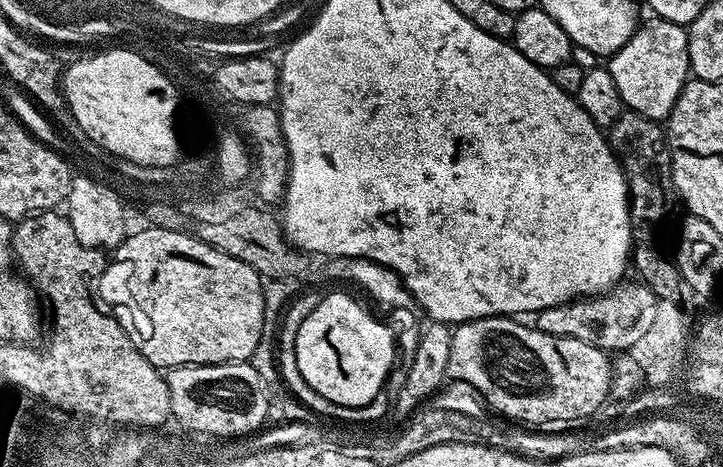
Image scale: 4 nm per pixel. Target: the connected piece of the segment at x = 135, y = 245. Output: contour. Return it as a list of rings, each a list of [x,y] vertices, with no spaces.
[[[172,226],[166,228],[141,227],[137,230],[138,232],[133,231],[131,235],[123,240],[114,250],[113,256],[116,257],[113,260],[111,257],[105,263],[103,272],[100,273],[98,281],[99,299],[105,305],[113,304],[113,306],[108,306],[111,306],[118,313],[118,319],[128,331],[128,336],[134,342],[134,346],[158,369],[181,368],[184,364],[243,364],[251,361],[254,350],[264,333],[264,284],[260,273],[255,272],[250,266],[246,266],[246,262],[242,262],[238,258],[234,258],[230,254],[202,242],[199,235],[187,236],[184,232],[175,232],[174,228]]]

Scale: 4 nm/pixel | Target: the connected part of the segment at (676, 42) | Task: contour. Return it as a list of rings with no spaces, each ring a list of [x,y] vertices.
[[[651,18],[641,23],[633,36],[607,61],[608,73],[622,94],[625,109],[642,114],[657,122],[672,115],[681,90],[690,79],[688,67],[688,33],[685,25]]]

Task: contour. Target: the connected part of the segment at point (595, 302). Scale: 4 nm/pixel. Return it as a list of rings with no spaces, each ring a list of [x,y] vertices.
[[[643,282],[636,284],[617,283],[607,292],[595,296],[572,300],[569,304],[559,304],[553,308],[543,308],[537,316],[527,319],[532,328],[542,330],[542,334],[554,334],[566,338],[578,338],[609,354],[627,353],[628,349],[647,331],[653,331],[653,307],[656,295]]]

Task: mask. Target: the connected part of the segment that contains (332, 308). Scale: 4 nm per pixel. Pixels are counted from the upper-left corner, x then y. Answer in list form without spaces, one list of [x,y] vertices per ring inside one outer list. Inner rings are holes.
[[[332,292],[325,295],[306,314],[306,322],[298,326],[298,338],[296,339],[296,357],[298,358],[298,370],[302,378],[322,398],[334,402],[338,406],[364,407],[385,387],[384,379],[392,368],[392,363],[398,360],[398,345],[392,341],[392,332],[380,320],[375,320],[358,301],[344,292]]]

